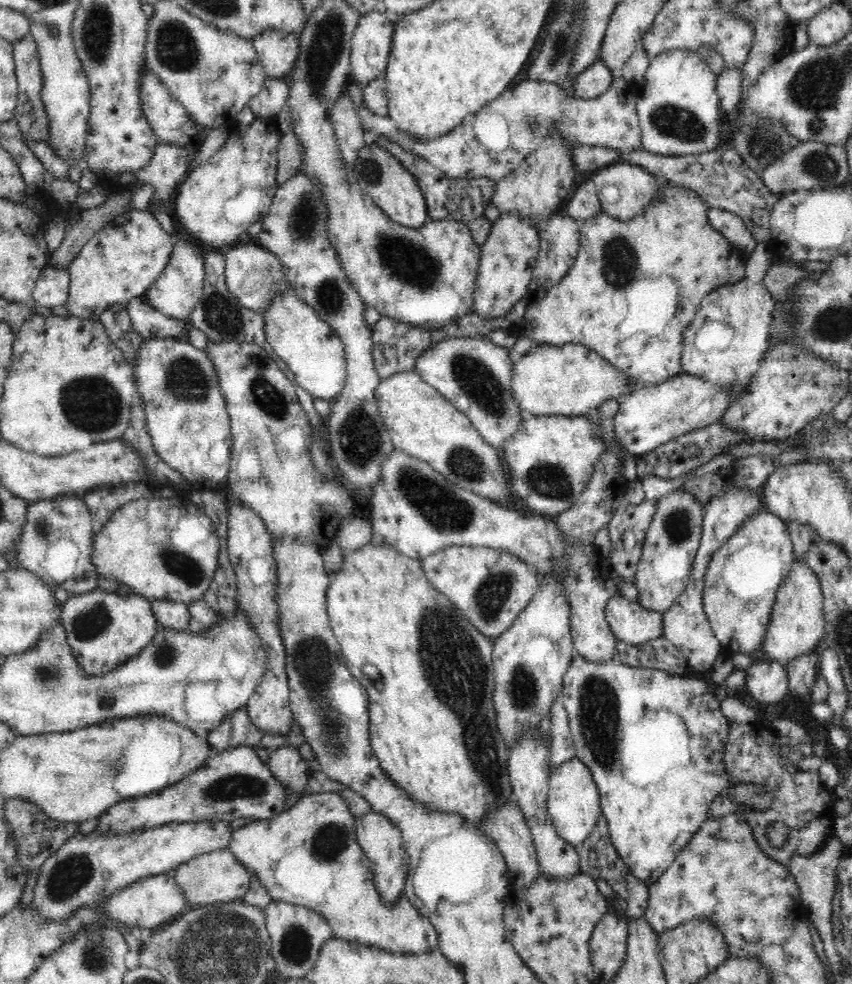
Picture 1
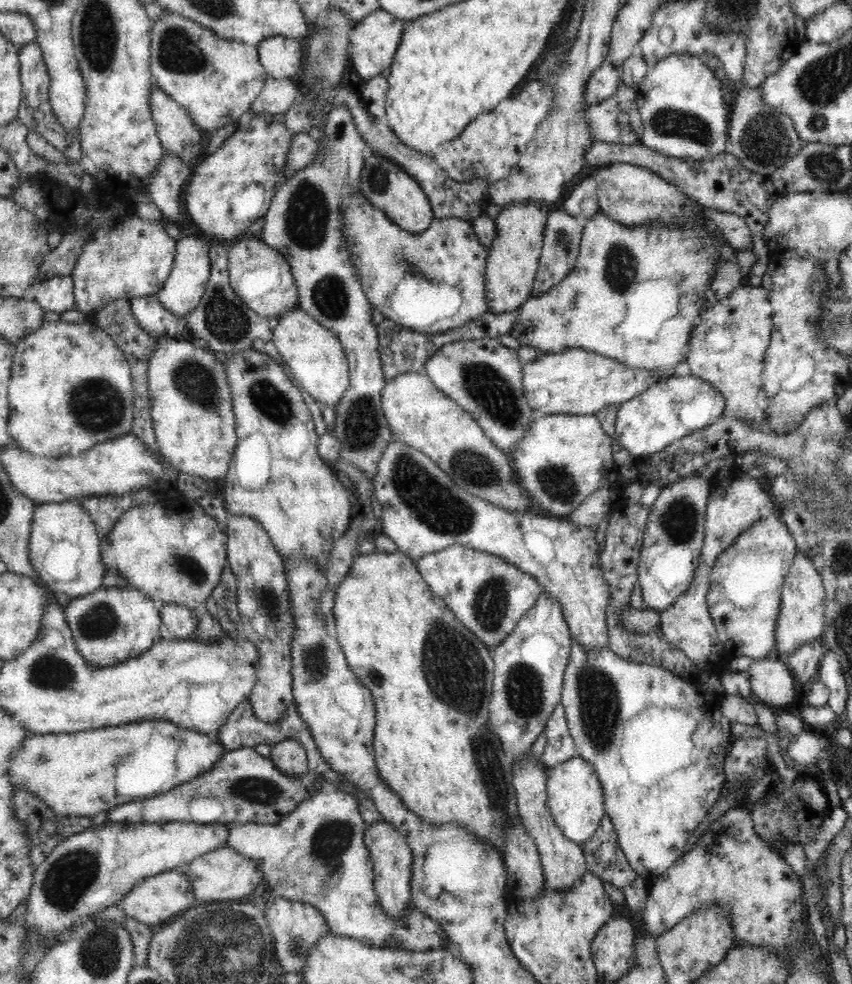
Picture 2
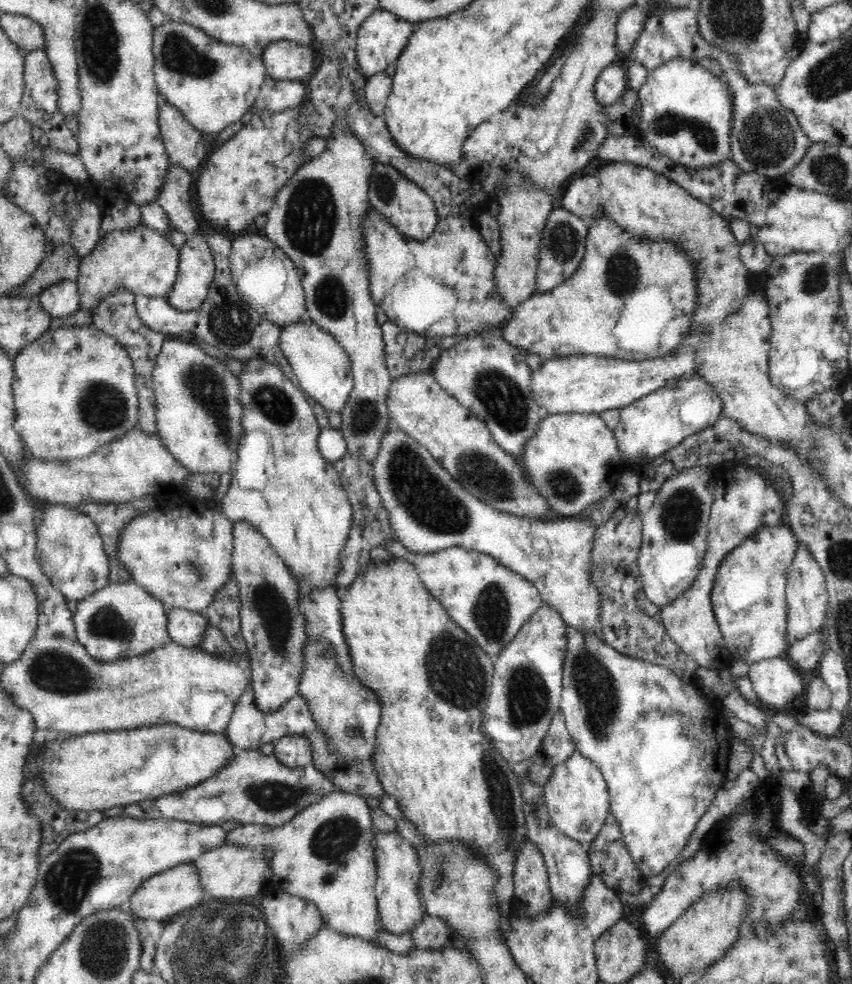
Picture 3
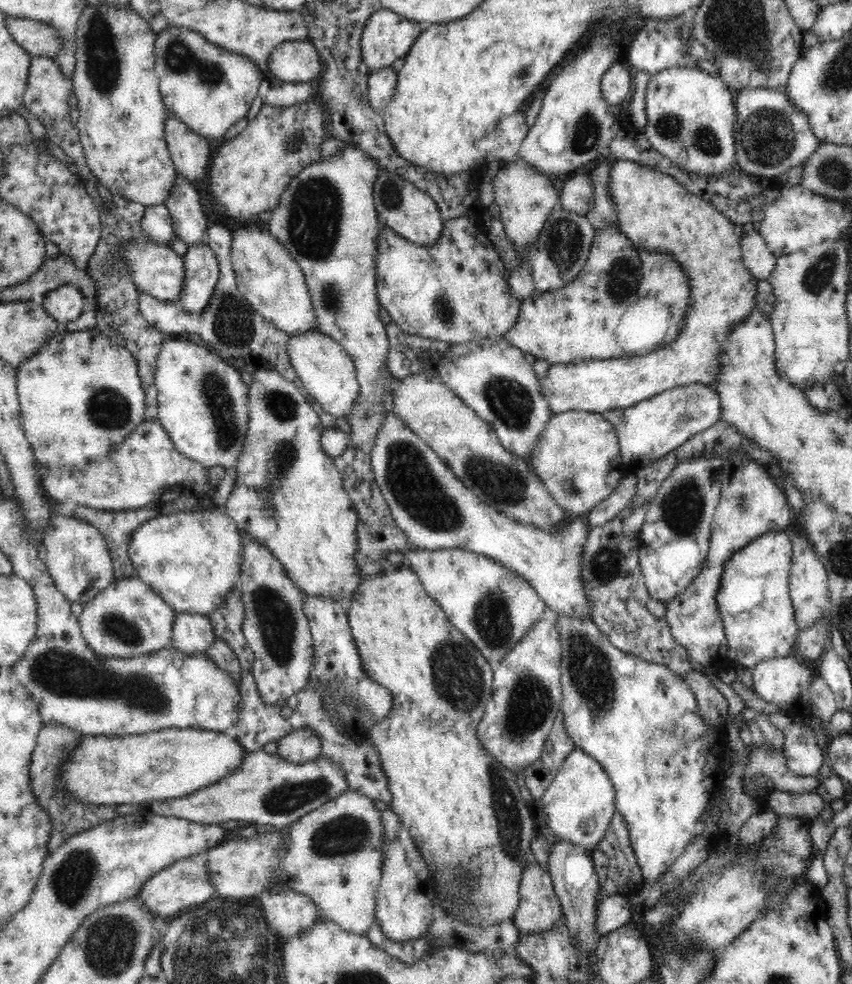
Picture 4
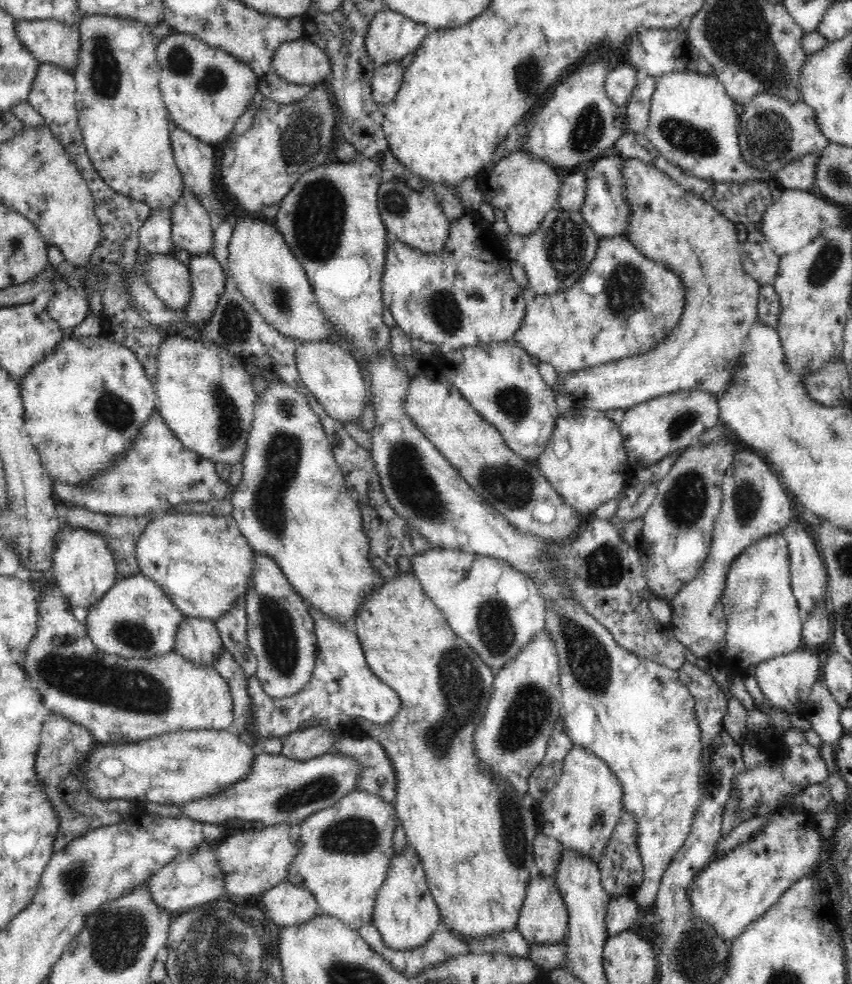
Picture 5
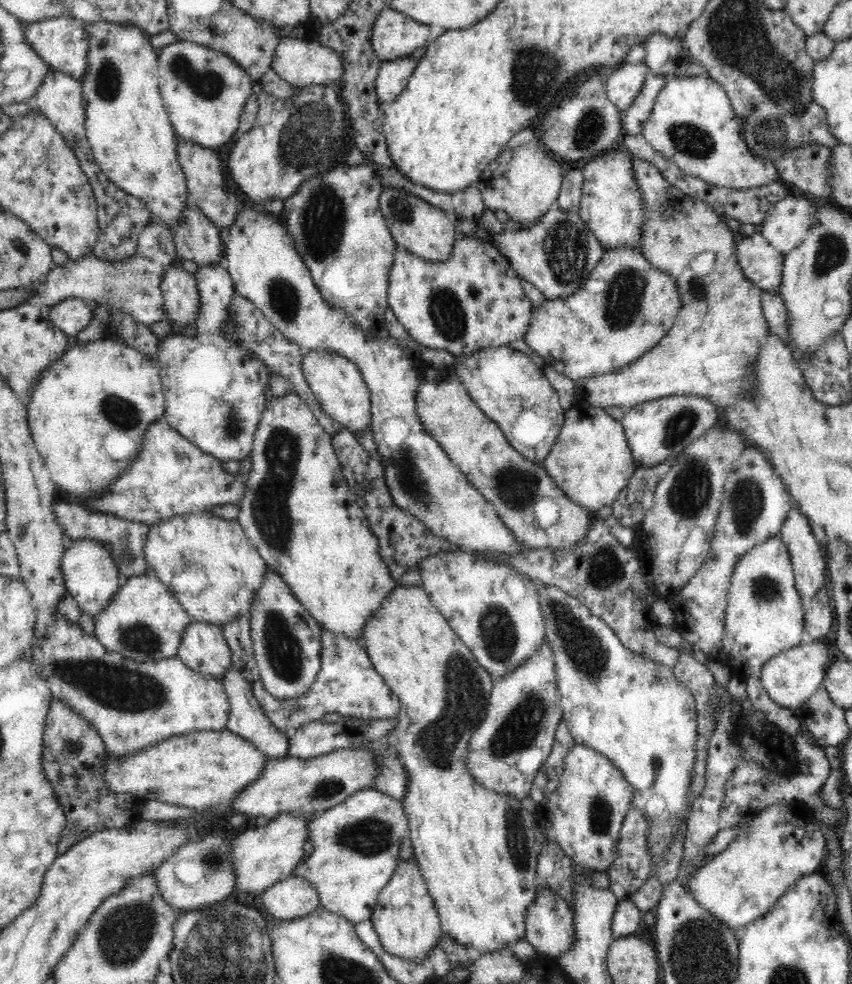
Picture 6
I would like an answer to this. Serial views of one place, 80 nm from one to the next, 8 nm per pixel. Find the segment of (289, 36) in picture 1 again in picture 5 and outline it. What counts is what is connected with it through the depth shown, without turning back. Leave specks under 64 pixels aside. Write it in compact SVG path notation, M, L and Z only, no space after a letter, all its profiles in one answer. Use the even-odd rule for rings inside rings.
M303 37L284 42L274 53L271 68L289 83L316 85L331 74L331 60L312 41Z

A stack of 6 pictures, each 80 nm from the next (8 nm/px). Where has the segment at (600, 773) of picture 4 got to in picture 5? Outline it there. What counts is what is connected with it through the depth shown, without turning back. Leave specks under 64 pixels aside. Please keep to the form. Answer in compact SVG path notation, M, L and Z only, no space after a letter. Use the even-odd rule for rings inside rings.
M574 746L564 759L562 773L555 781L555 785L537 802L536 817L540 832L554 837L564 849L576 852L580 856L584 855L597 864L599 858L606 852L606 843L622 811L623 788L611 768L593 752Z

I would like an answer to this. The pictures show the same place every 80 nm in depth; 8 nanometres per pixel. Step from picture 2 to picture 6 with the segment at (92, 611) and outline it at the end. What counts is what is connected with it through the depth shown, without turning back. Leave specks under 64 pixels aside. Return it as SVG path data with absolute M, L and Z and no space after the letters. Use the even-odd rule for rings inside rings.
M142 575L123 580L116 594L112 596L110 604L94 620L94 638L106 648L106 651L118 652L126 658L140 662L154 662L177 655L182 636L184 636L184 629L194 619L188 615L188 612L184 611L180 600L176 599L174 593L166 585Z

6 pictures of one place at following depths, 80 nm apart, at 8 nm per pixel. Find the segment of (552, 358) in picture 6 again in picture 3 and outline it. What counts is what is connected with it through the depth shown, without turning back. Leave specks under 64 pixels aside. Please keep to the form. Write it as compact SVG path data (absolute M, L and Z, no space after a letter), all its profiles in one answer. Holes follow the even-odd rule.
M596 215L590 222L585 253L578 268L556 288L542 294L535 292L517 305L502 337L512 346L537 354L544 360L562 355L596 355L630 360L628 352L618 348L618 338L613 330L630 294L648 284L664 287L674 306L674 320L660 334L656 357L674 352L690 332L698 298L696 267L688 253L676 247L676 243L637 238L621 229L616 221Z

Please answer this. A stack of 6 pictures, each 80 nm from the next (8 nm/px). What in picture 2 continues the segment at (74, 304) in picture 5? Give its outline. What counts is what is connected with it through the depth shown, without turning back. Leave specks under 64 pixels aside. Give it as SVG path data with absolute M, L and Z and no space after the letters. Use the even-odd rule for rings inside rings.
M52 275L36 281L34 300L47 312L62 314L75 303L73 278L68 275Z

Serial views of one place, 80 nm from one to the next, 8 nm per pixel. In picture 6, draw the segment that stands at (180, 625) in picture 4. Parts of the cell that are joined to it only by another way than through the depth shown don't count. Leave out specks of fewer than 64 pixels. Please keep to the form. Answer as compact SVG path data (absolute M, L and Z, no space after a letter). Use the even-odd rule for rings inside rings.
M192 620L186 625L177 655L188 667L222 680L233 666L222 625L204 621Z

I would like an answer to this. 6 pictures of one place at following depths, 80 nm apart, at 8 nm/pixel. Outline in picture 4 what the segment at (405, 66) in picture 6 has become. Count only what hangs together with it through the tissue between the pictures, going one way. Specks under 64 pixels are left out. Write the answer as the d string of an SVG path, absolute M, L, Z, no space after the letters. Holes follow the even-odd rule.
M391 66L380 68L371 73L367 85L370 105L374 110L383 112L394 96L397 72Z

